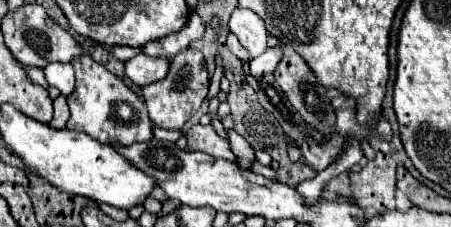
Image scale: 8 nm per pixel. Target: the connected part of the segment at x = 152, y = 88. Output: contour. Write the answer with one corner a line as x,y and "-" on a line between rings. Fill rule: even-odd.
183,49
169,61
169,71
165,79
155,81
153,85
141,87
141,95
149,109
149,117
153,125
161,129
181,129
201,107
209,91
209,73
203,53
197,49

